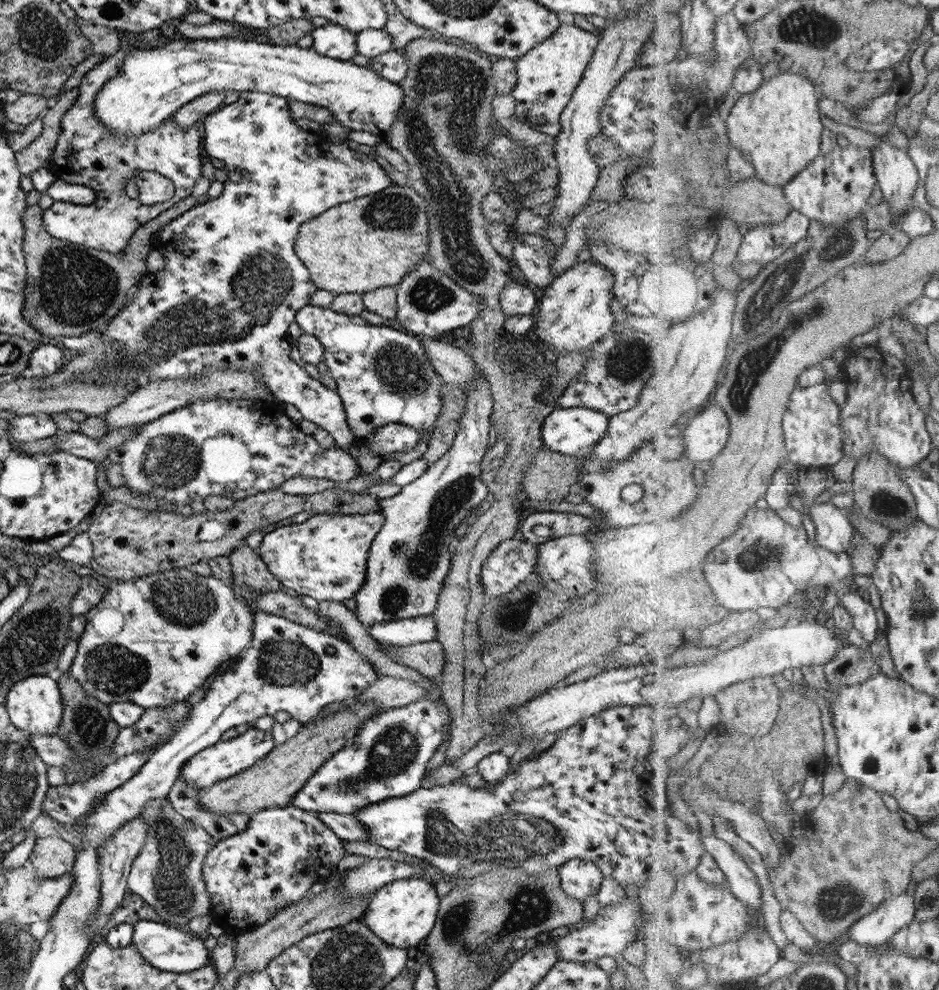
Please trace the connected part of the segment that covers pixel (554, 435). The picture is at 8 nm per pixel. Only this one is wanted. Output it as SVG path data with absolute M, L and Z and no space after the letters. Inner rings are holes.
M584 407L555 408L541 424L542 447L561 455L575 455L603 438L608 418Z

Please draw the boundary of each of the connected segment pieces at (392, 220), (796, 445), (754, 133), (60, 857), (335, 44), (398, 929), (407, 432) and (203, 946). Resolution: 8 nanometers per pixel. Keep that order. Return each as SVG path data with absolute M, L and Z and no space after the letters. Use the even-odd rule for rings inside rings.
M390 184L379 192L338 204L301 223L294 253L307 268L316 289L338 295L393 287L419 259L427 257L427 223L422 197L410 186Z
M829 381L799 387L790 396L783 429L786 437L785 459L799 466L829 466L843 456L843 408L829 394Z
M794 69L773 76L753 92L741 94L725 124L730 144L754 164L755 177L784 187L821 157L821 136L826 128L821 122L819 96L819 88Z
M36 838L27 863L40 876L54 878L70 872L75 853L61 838Z
M333 23L314 27L309 34L312 49L327 58L349 61L356 54L354 34Z
M407 878L388 882L371 894L361 914L365 928L379 941L395 948L406 949L419 943L433 929L439 898L434 886L421 878Z
M387 424L383 428L375 428L375 433L369 442L363 446L367 447L375 455L384 459L387 453L408 454L415 451L419 445L421 433L403 426L403 424Z
M139 920L133 924L131 942L135 950L141 954L143 961L153 967L168 972L191 972L210 962L210 942L203 942L193 936L192 931L169 926L165 923Z

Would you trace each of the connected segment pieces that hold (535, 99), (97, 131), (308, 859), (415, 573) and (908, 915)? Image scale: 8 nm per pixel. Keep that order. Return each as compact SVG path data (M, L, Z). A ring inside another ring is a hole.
M563 23L550 37L514 59L516 82L510 92L514 102L513 118L537 132L555 136L560 131L559 113L579 84L597 41L592 32Z
M117 49L83 76L76 86L78 95L75 102L61 116L60 131L50 154L49 169L54 176L65 184L89 187L95 192L93 204L74 206L68 202L53 201L51 208L42 211L42 227L49 236L109 254L122 252L141 225L189 197L201 175L201 136L195 127L177 127L173 114L163 119L158 127L130 139L120 139L110 133L92 114L96 94L105 82L119 75L124 55L125 52ZM138 170L153 170L162 179L171 181L174 186L172 197L151 205L141 205L138 199L127 197L123 191L124 184Z
M291 804L254 812L243 832L217 841L213 848L207 851L201 863L202 881L210 903L211 922L221 930L237 930L243 933L263 926L275 913L293 904L299 904L310 892L319 888L322 878L327 873L336 870L337 861L348 855L341 850L340 840L341 838L311 812Z
M479 375L476 381L464 390L466 407L455 440L435 463L413 480L405 484L399 493L385 499L378 499L379 511L384 521L371 541L366 559L365 580L361 588L352 596L355 600L355 618L365 627L380 622L393 622L403 619L431 615L435 610L438 594L451 566L451 557L455 541L451 535L455 527L469 514L471 508L479 504L489 493L485 483L481 481L482 471L479 463L486 452L489 420L492 414L492 396L488 389L486 377Z
M905 893L885 900L870 916L859 920L855 927L847 932L849 941L859 944L877 946L885 944L916 920L918 911L915 910L913 896Z

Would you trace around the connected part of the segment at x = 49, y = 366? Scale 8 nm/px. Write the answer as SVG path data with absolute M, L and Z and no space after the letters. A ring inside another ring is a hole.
M44 340L28 355L26 374L40 377L57 372L67 357L68 354L60 346Z

